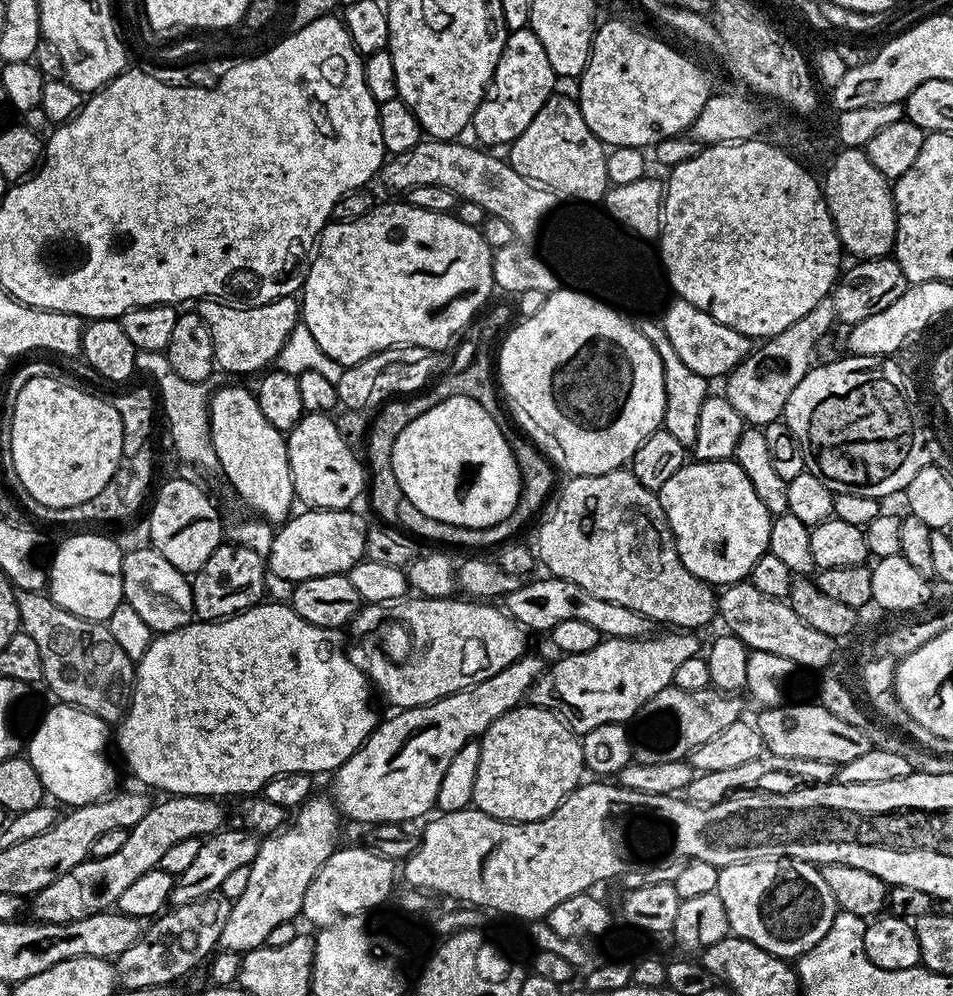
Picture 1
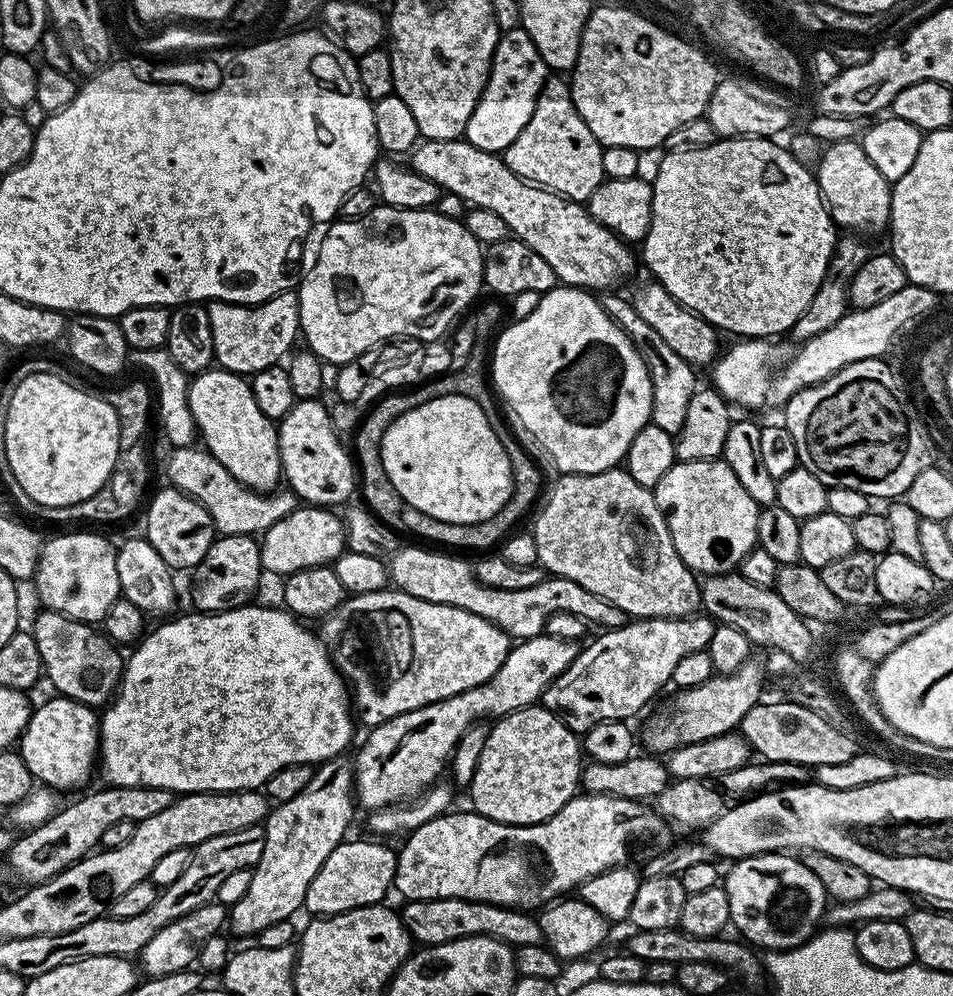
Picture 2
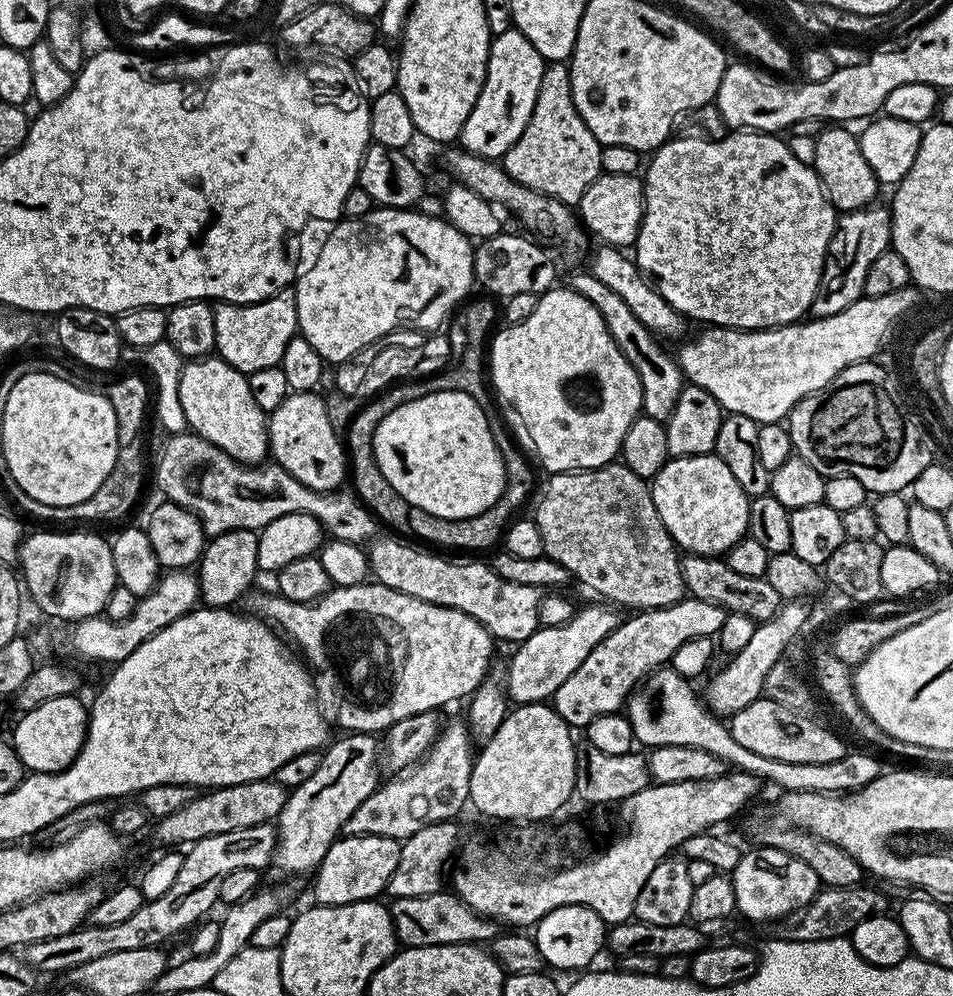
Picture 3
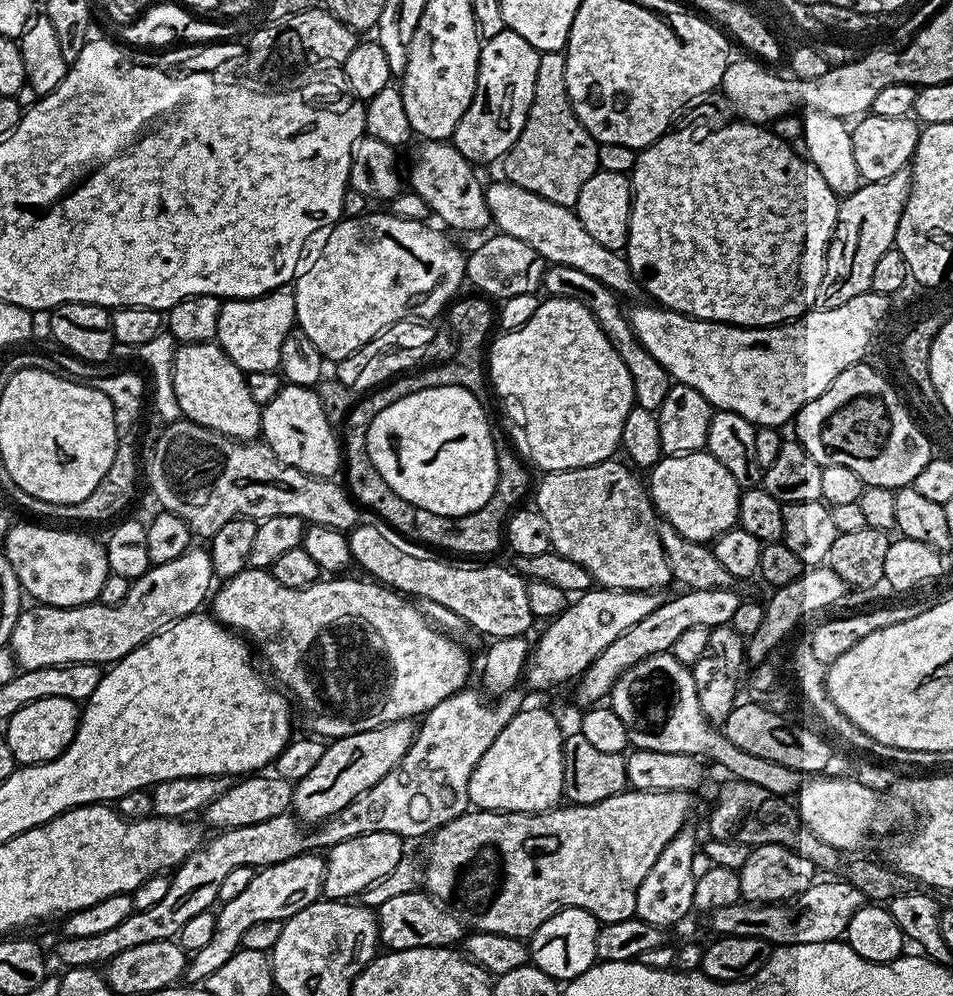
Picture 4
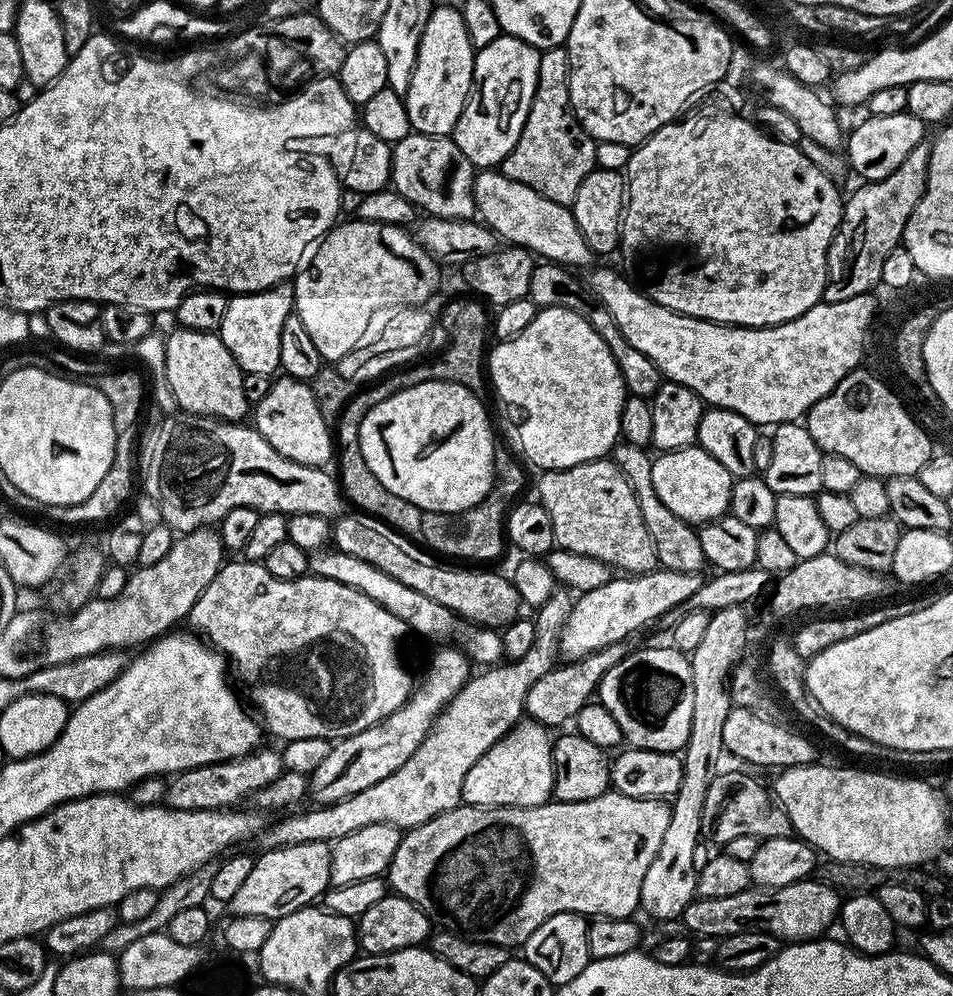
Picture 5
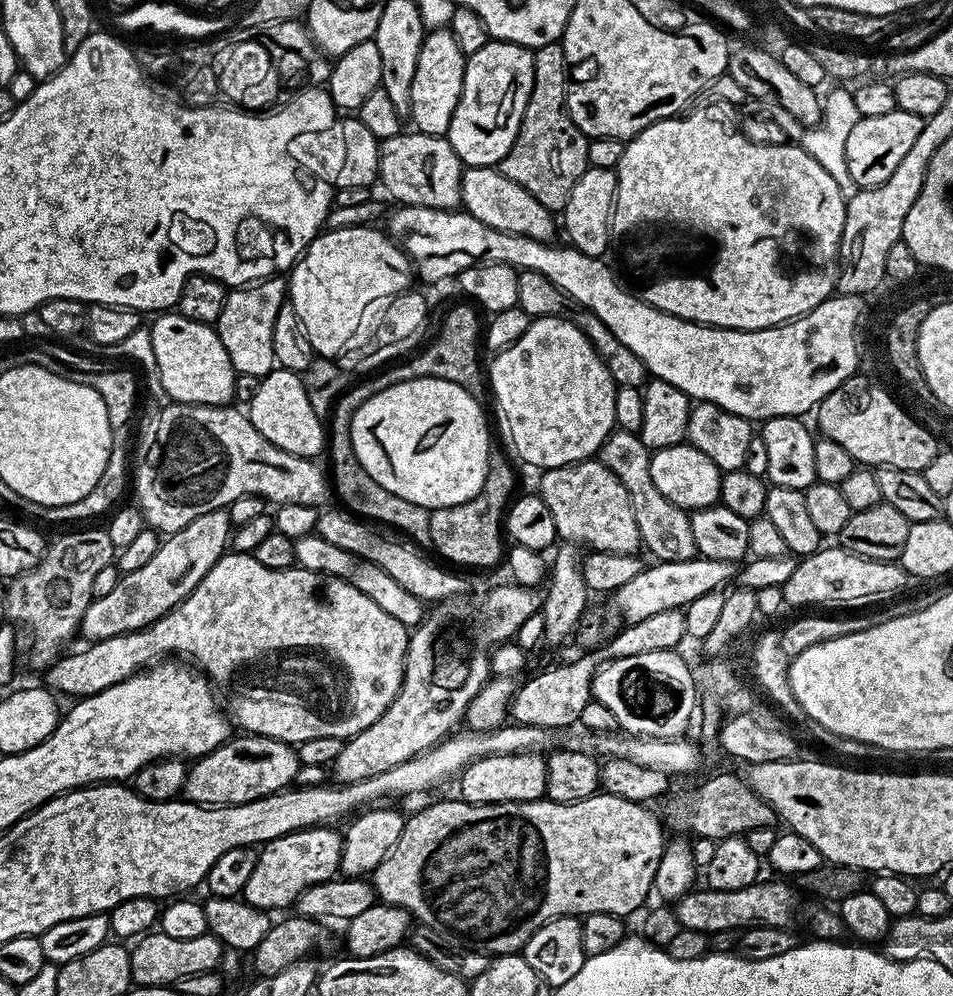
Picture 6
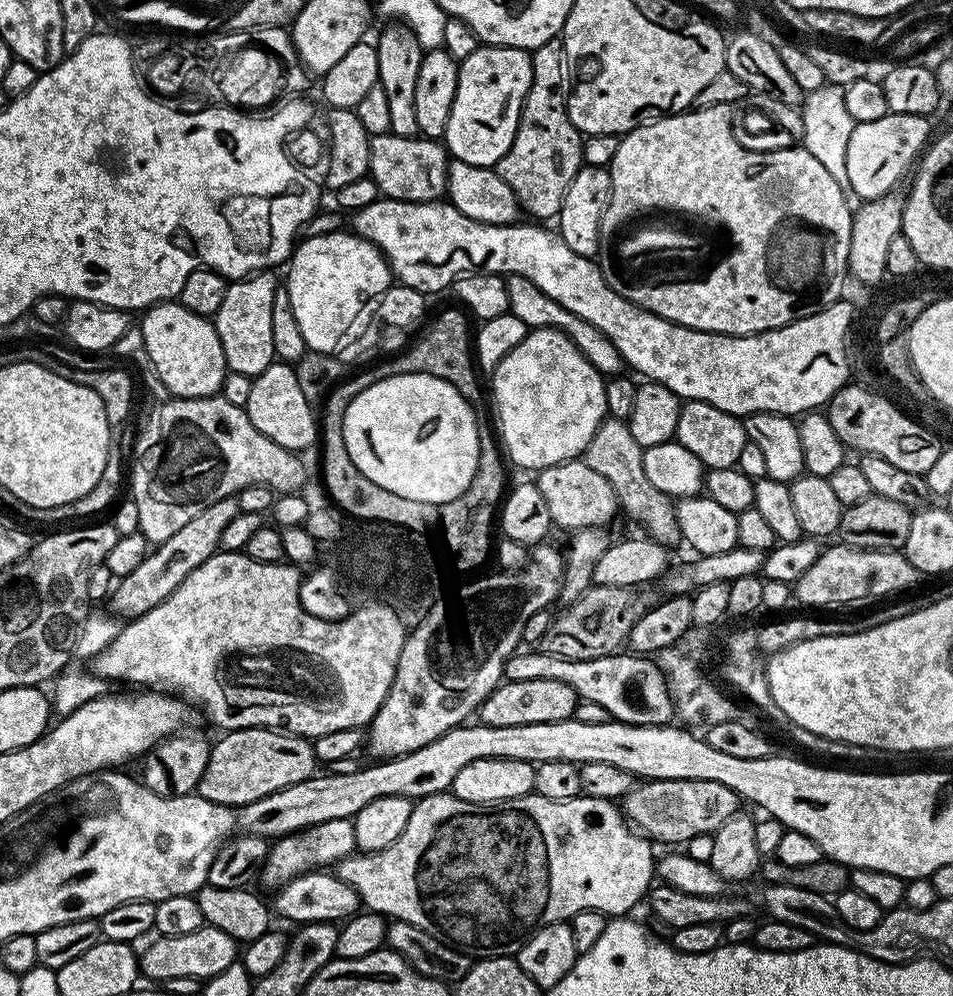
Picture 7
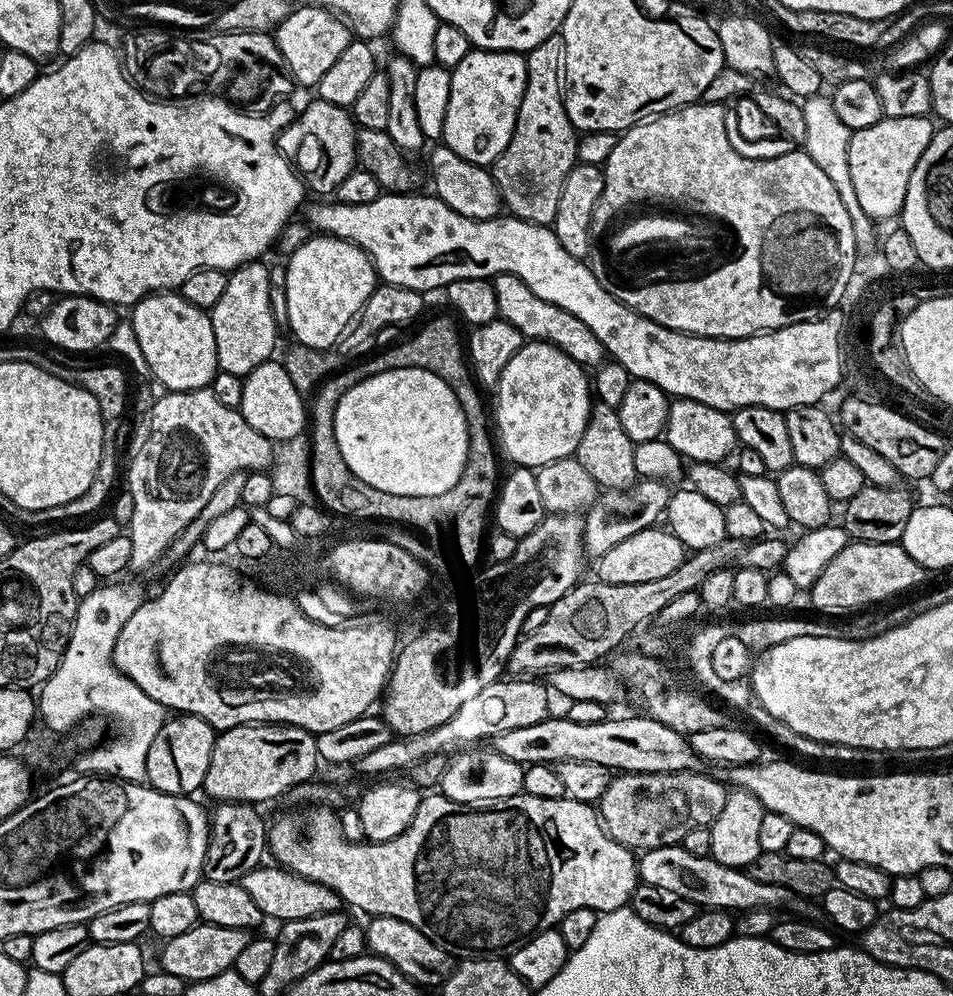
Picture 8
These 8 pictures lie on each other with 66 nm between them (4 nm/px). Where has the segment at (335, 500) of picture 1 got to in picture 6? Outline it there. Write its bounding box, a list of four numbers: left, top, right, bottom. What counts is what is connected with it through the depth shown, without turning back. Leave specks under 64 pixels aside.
[246,367,326,458]

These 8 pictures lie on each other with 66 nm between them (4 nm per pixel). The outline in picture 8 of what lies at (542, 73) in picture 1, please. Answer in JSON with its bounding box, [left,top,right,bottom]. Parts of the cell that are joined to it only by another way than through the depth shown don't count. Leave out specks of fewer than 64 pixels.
[443,48,526,166]

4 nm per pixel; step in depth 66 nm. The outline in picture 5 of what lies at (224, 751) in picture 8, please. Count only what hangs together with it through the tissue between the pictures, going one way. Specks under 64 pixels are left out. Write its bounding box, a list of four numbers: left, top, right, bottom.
[163,748,285,810]

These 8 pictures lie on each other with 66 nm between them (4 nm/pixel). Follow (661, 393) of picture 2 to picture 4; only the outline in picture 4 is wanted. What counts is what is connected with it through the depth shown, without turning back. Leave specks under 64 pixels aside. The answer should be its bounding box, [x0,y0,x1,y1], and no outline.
[543,264,670,412]

